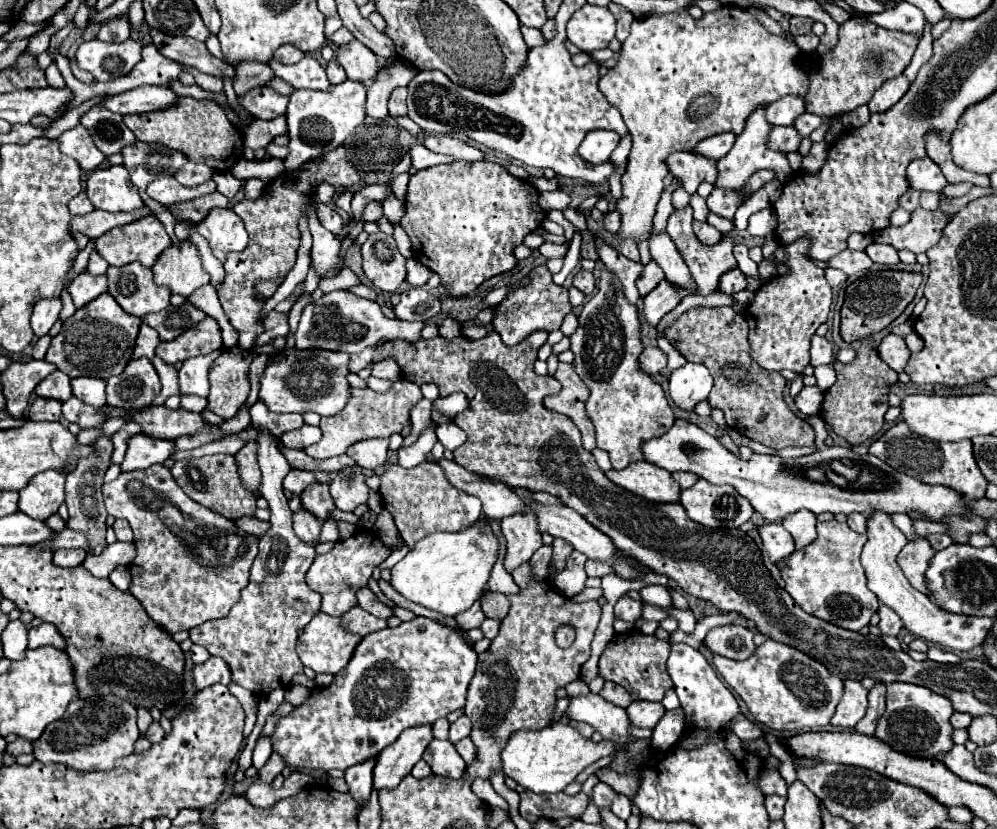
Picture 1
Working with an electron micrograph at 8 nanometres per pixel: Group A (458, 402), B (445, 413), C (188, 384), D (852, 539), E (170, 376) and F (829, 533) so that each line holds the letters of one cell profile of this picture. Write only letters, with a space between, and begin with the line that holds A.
A B
C
D F
E

